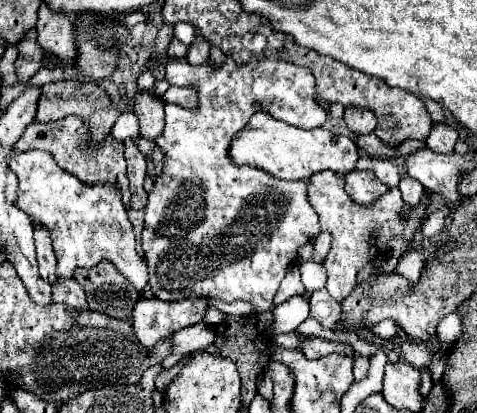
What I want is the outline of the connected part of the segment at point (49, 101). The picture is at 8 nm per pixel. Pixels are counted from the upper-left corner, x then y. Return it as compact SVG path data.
M60 80L60 82L50 82L42 86L42 96L38 98L38 108L36 108L36 122L52 122L52 120L62 120L66 116L78 116L84 120L84 124L90 130L90 146L100 148L104 142L104 136L110 134L110 128L118 120L120 112L114 108L110 102L108 92L98 84L98 82L80 82L80 80Z

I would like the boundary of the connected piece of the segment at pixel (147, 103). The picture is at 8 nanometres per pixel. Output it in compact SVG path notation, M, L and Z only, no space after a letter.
M138 92L134 102L134 114L140 120L140 136L156 140L164 128L164 102L150 92Z

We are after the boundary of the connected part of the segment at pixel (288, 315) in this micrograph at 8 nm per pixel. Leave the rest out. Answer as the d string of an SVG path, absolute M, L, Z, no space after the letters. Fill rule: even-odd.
M292 296L286 302L278 304L272 308L272 334L284 334L284 332L294 332L308 314L308 302L302 296Z

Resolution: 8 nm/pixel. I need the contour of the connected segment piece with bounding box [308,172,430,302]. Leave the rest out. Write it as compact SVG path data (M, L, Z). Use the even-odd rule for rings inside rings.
M318 172L318 176L310 176L308 200L320 216L320 228L330 232L332 236L332 248L324 260L324 268L328 272L326 290L334 300L341 302L354 290L358 272L366 264L370 264L378 254L388 254L388 240L402 236L412 248L414 236L426 218L426 208L430 206L430 192L426 190L422 194L422 200L416 208L408 206L400 198L398 188L392 188L388 194L380 196L370 206L364 206L350 200L350 196L344 190L344 176L338 176L334 172Z

